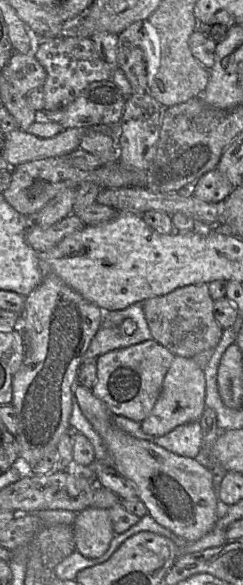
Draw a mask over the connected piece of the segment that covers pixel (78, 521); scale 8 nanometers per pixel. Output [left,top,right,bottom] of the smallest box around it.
[73,507,115,558]

